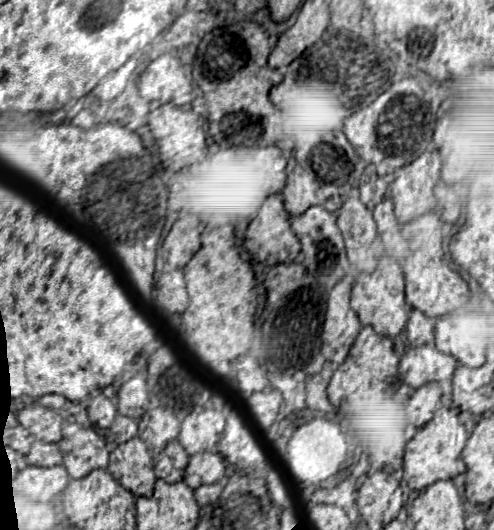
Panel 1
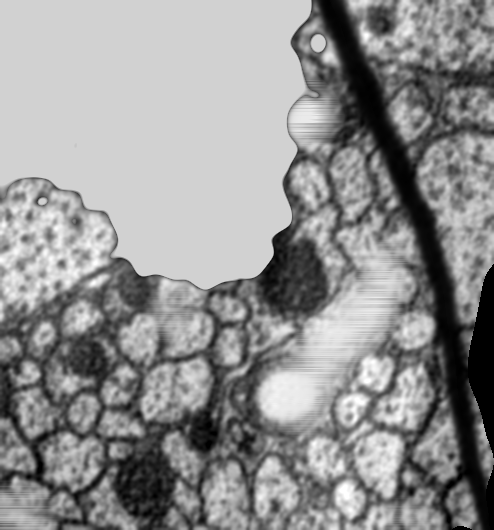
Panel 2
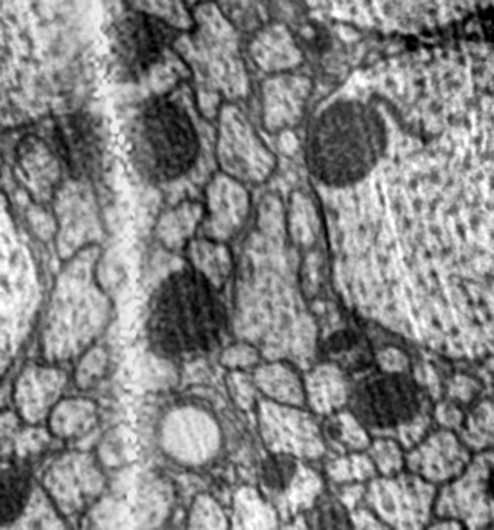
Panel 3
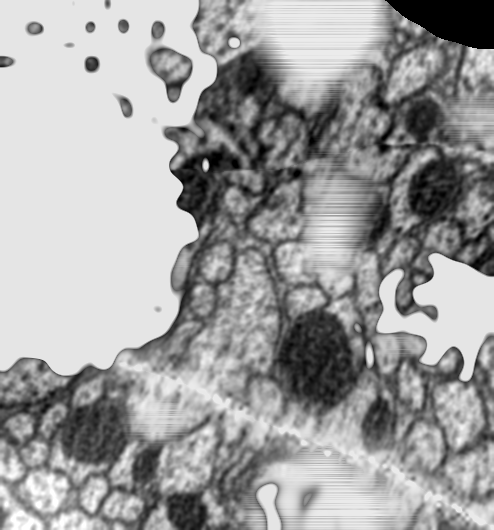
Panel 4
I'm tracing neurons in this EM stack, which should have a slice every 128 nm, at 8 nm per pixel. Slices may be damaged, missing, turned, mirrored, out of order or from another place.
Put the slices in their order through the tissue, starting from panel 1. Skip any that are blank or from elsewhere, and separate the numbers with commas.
1, 2, 3, 4

